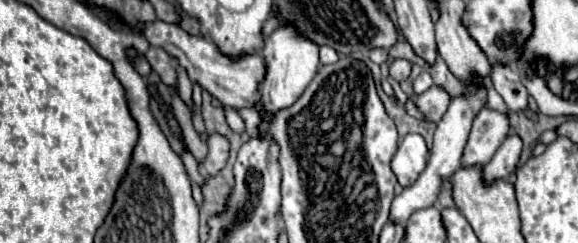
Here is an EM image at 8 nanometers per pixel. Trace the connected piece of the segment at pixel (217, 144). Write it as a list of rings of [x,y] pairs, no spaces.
[[[211,135],[211,137],[207,137],[207,145],[209,145],[207,159],[199,165],[199,173],[203,177],[215,175],[219,169],[223,169],[223,165],[227,163],[227,157],[229,157],[229,143],[225,137]]]

